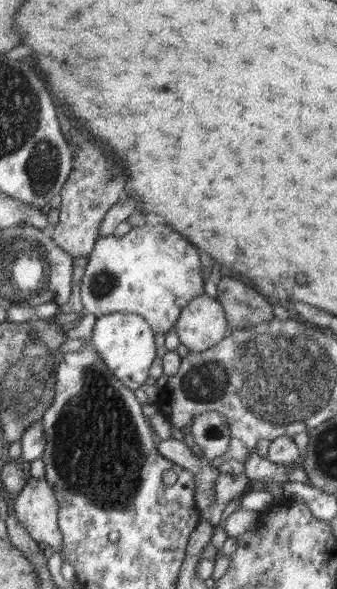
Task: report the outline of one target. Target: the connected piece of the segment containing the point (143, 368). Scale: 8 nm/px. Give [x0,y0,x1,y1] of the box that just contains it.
[90,312,156,390]

